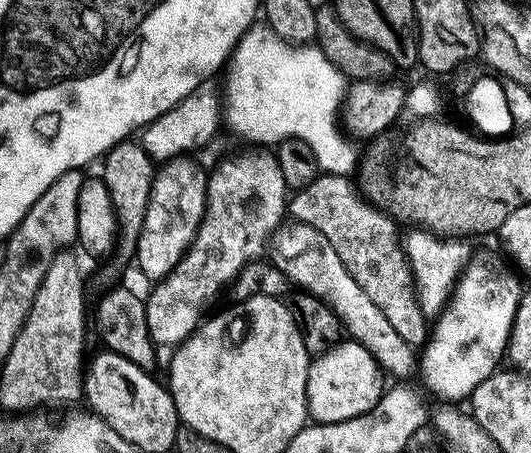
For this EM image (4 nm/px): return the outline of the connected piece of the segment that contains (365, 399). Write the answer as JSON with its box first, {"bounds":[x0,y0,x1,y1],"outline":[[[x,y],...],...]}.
{"bounds":[307,340,385,423],"outline":[[[354,340],[340,341],[339,345],[324,354],[312,357],[307,368],[307,412],[316,423],[347,421],[353,417],[367,414],[379,402],[385,390],[385,383],[379,379],[381,370],[373,355],[361,343]]]}

